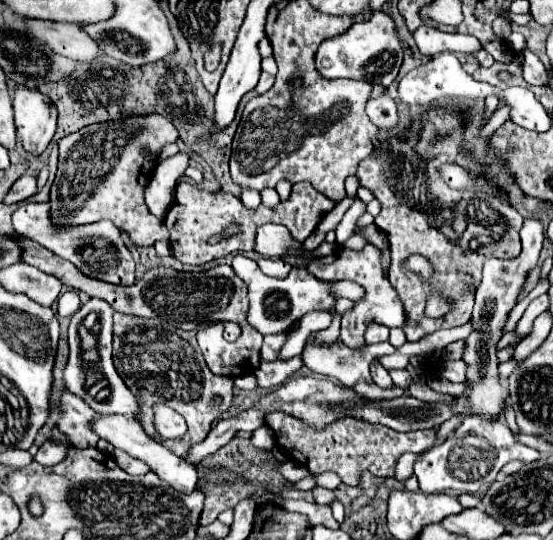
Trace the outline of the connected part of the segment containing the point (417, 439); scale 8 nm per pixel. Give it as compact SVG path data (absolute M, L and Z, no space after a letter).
M270 413L266 417L266 425L274 431L276 443L282 449L286 449L296 463L304 465L314 475L320 475L324 471L334 471L350 487L356 487L360 483L360 477L364 471L370 471L372 475L378 475L378 477L392 477L396 459L402 453L406 451L424 453L432 445L436 445L434 429L396 433L384 425L370 425L366 421L348 419L348 417L332 423L324 431L314 431L300 419L294 419L284 413Z

